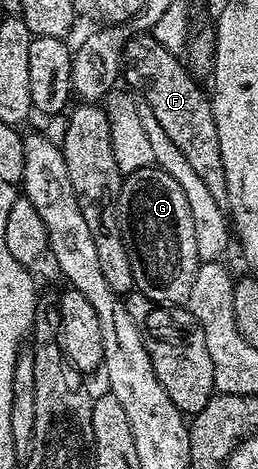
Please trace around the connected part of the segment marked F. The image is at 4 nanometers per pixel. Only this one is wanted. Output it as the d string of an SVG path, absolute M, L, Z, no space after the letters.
M138 32L125 44L123 81L147 107L151 107L156 122L167 131L168 138L179 147L188 165L203 181L211 196L222 207L228 206L227 179L219 151L219 131L215 127L213 103L208 92L197 86L198 78L187 68L178 54L167 51L148 32Z

